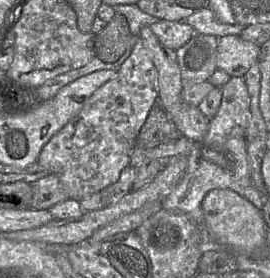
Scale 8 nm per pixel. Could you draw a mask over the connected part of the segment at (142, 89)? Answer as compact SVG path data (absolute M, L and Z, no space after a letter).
M139 38L129 55L117 70L116 77L99 87L86 101L81 111L58 131L41 149L37 163L56 175L68 199L80 201L115 183L123 168L130 163L130 154L138 134L151 109L157 105L157 70Z

